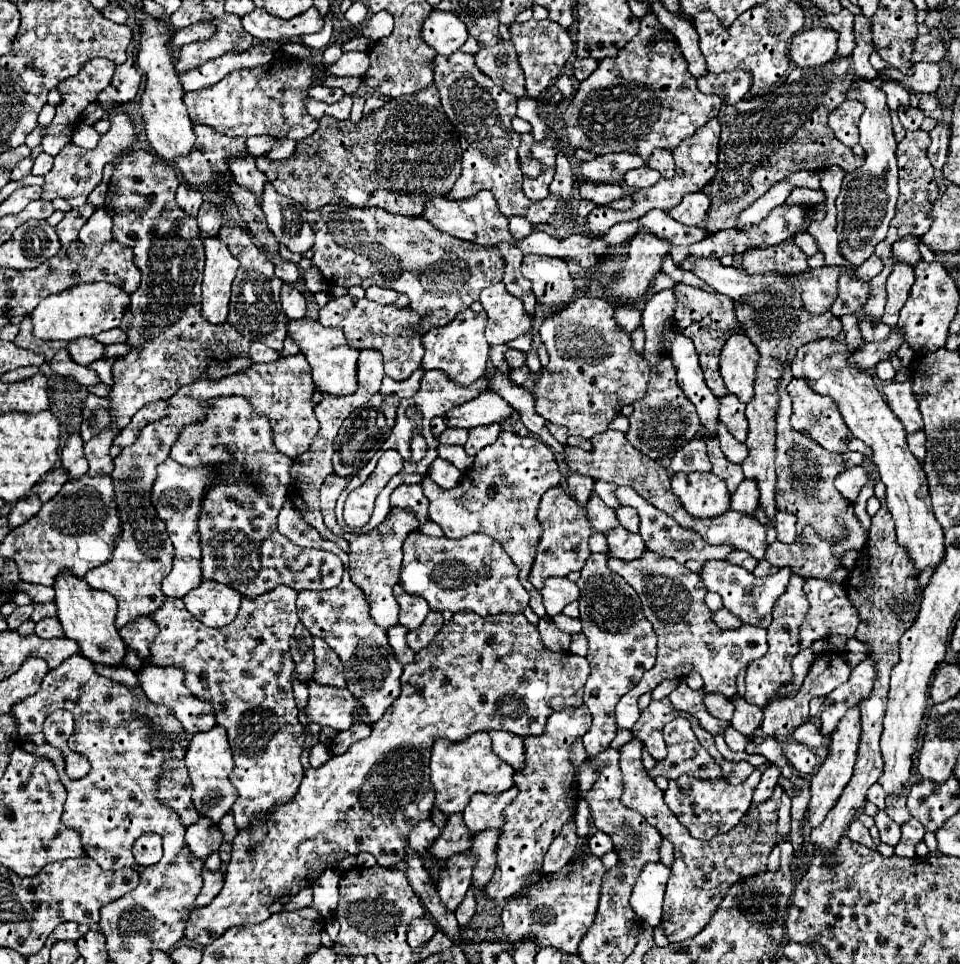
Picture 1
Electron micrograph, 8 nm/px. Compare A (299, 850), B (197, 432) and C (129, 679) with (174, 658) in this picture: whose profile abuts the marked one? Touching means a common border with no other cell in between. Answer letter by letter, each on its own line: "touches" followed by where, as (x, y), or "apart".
A: touches (275, 805)
B: touches (270, 590)
C: apart

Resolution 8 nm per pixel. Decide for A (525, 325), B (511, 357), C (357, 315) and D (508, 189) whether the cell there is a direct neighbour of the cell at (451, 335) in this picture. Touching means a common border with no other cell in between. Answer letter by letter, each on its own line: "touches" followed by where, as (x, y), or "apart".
A: touches (485, 328)
B: apart
C: touches (423, 350)
D: apart

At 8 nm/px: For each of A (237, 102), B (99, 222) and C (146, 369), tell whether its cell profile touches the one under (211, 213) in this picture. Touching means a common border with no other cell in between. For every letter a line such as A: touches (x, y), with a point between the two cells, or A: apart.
A: apart
B: apart
C: touches (198, 227)

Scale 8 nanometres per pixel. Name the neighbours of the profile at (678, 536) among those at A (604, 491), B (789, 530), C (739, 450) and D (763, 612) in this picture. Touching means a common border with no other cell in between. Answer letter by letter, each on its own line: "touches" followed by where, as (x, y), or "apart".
A: touches (617, 496)
B: apart
C: apart
D: touches (709, 561)

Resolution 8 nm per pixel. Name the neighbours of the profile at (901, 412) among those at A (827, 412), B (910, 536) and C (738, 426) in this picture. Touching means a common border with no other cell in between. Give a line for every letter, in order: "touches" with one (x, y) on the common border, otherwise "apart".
A: apart
B: touches (892, 412)
C: apart

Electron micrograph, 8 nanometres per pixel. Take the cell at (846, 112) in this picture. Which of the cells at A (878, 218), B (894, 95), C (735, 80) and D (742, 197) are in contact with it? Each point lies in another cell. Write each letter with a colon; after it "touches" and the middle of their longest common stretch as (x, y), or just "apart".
A: touches (860, 115)
B: apart
C: apart
D: touches (832, 130)

